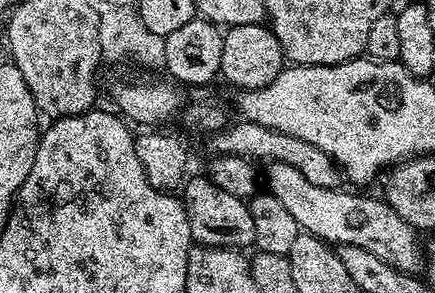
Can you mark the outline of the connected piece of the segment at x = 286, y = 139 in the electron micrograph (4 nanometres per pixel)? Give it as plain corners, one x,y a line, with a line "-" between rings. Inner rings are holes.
240,121
237,124
237,127
229,126
215,136
215,150
219,154
241,155
253,161
264,159
263,161
291,165
292,168
298,169
298,173
302,173
302,177
306,177
306,181
311,181
314,185
322,185
322,189
334,189
341,186
341,168
329,155
322,153
318,145
310,145
310,141
302,141
302,137
290,137
286,133
271,131
257,123

